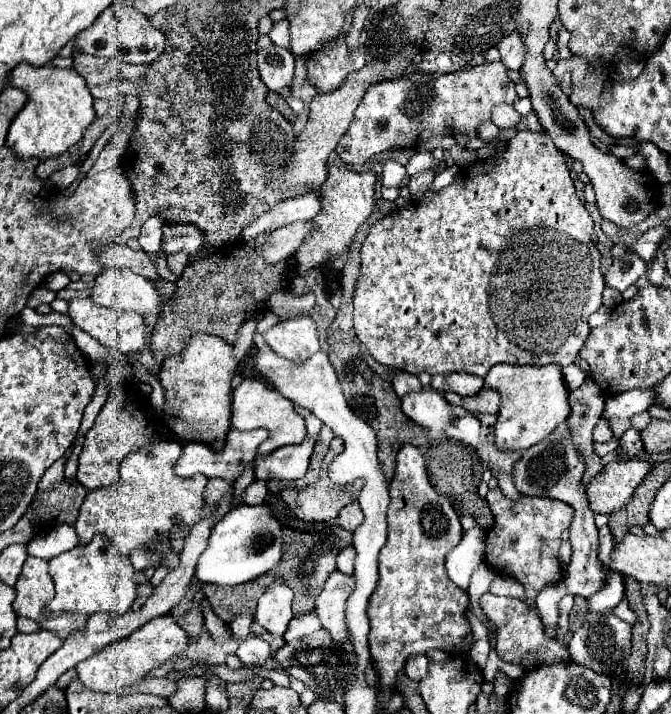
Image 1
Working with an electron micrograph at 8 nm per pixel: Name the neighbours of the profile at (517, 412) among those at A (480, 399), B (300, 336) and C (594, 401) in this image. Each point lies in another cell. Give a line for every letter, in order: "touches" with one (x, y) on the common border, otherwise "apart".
A: touches (497, 392)
B: apart
C: touches (569, 405)

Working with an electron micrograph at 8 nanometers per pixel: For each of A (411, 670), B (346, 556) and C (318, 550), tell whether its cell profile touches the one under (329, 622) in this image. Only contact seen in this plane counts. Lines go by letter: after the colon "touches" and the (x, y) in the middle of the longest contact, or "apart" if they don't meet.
A: apart
B: touches (344, 572)
C: touches (322, 588)

